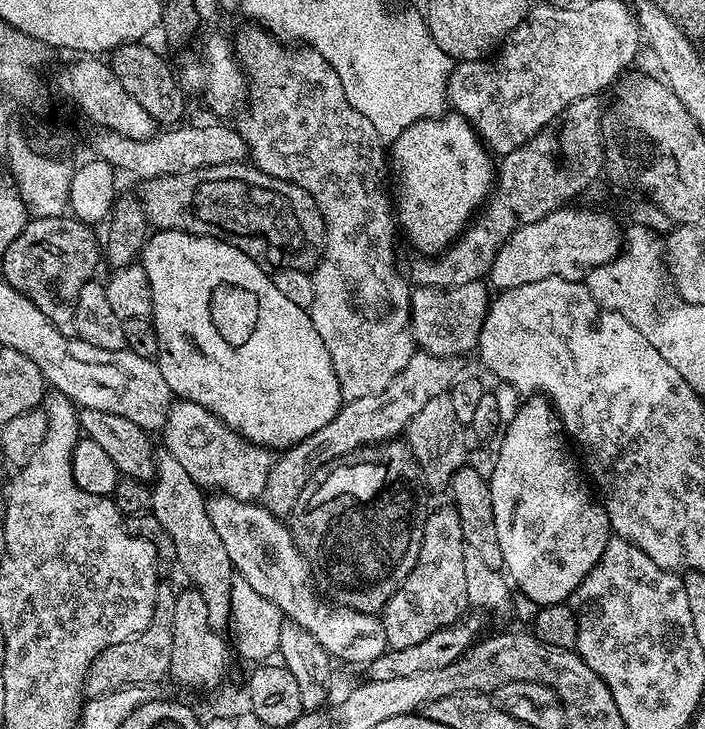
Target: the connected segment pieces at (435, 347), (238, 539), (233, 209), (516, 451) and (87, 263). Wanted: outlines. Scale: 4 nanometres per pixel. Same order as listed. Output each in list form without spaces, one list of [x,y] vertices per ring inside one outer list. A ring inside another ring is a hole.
[[[483,281],[443,288],[415,287],[411,298],[412,338],[415,345],[432,356],[454,358],[458,351],[479,345],[481,326],[490,307],[489,287]]]
[[[216,494],[209,497],[206,504],[210,522],[222,540],[233,569],[246,578],[258,594],[274,602],[291,623],[314,635],[329,657],[366,666],[388,651],[390,645],[383,621],[377,615],[354,611],[318,596],[311,568],[293,542],[291,529],[285,521],[262,504],[233,496]]]
[[[248,162],[206,166],[173,176],[156,176],[143,185],[142,203],[153,229],[166,232],[185,232],[191,236],[205,236],[226,242],[265,270],[289,268],[290,270],[315,269],[324,252],[325,223],[314,198],[293,184],[266,174]]]
[[[540,394],[533,395],[531,398],[525,400],[528,401],[513,414],[512,421],[509,422],[508,420],[506,427],[503,429],[500,436],[501,449],[494,455],[496,465],[492,468],[492,476],[490,472],[490,475],[487,477],[490,502],[494,502],[494,526],[498,526],[498,546],[502,546],[504,568],[510,577],[511,583],[516,588],[517,586],[520,587],[521,594],[526,599],[533,600],[533,605],[564,604],[571,597],[572,591],[584,581],[586,574],[590,574],[590,570],[594,570],[598,558],[602,558],[608,541],[613,535],[612,523],[608,521],[608,512],[605,510],[603,503],[594,495],[593,489],[590,487],[589,481],[582,471],[581,461],[577,457],[577,461],[572,457],[573,449],[570,447],[569,437],[564,431],[564,425],[560,423],[559,416],[556,415],[555,408]]]
[[[68,214],[58,217],[37,215],[25,223],[18,238],[14,238],[14,242],[10,242],[10,246],[2,254],[2,278],[14,291],[28,296],[30,302],[34,302],[34,306],[38,306],[38,310],[46,314],[50,323],[65,334],[73,331],[76,299],[82,286],[86,286],[88,280],[97,275],[96,267],[102,264],[102,244],[101,241],[96,241],[96,236],[92,232],[95,231],[89,225]]]

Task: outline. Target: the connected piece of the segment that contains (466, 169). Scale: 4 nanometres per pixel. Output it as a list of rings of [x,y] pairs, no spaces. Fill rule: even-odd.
[[[441,114],[430,120],[419,120],[414,122],[414,126],[410,126],[406,130],[402,130],[402,134],[398,134],[398,138],[391,141],[390,144],[390,180],[396,183],[396,192],[394,188],[394,215],[398,221],[399,227],[408,235],[408,240],[417,249],[420,254],[439,254],[445,248],[449,248],[457,236],[468,227],[473,216],[480,211],[483,203],[487,200],[488,195],[492,192],[492,185],[494,183],[494,160],[490,155],[489,149],[486,147],[483,140],[476,134],[475,128],[459,114]]]

